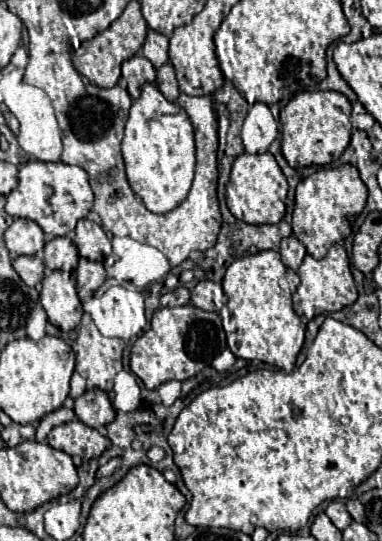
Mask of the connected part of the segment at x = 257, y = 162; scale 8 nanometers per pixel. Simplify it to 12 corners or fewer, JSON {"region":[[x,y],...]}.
{"region":[[270,152],[240,154],[226,184],[248,224],[284,218],[288,182]]}

